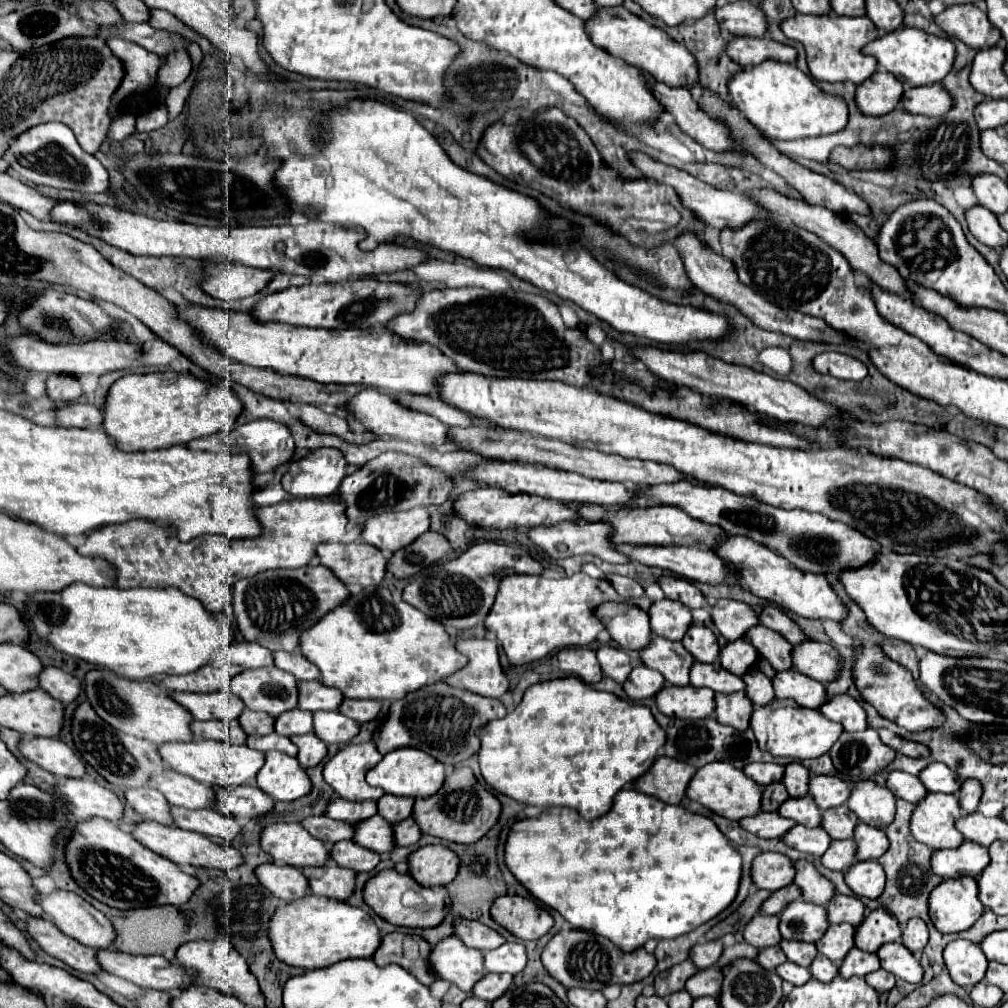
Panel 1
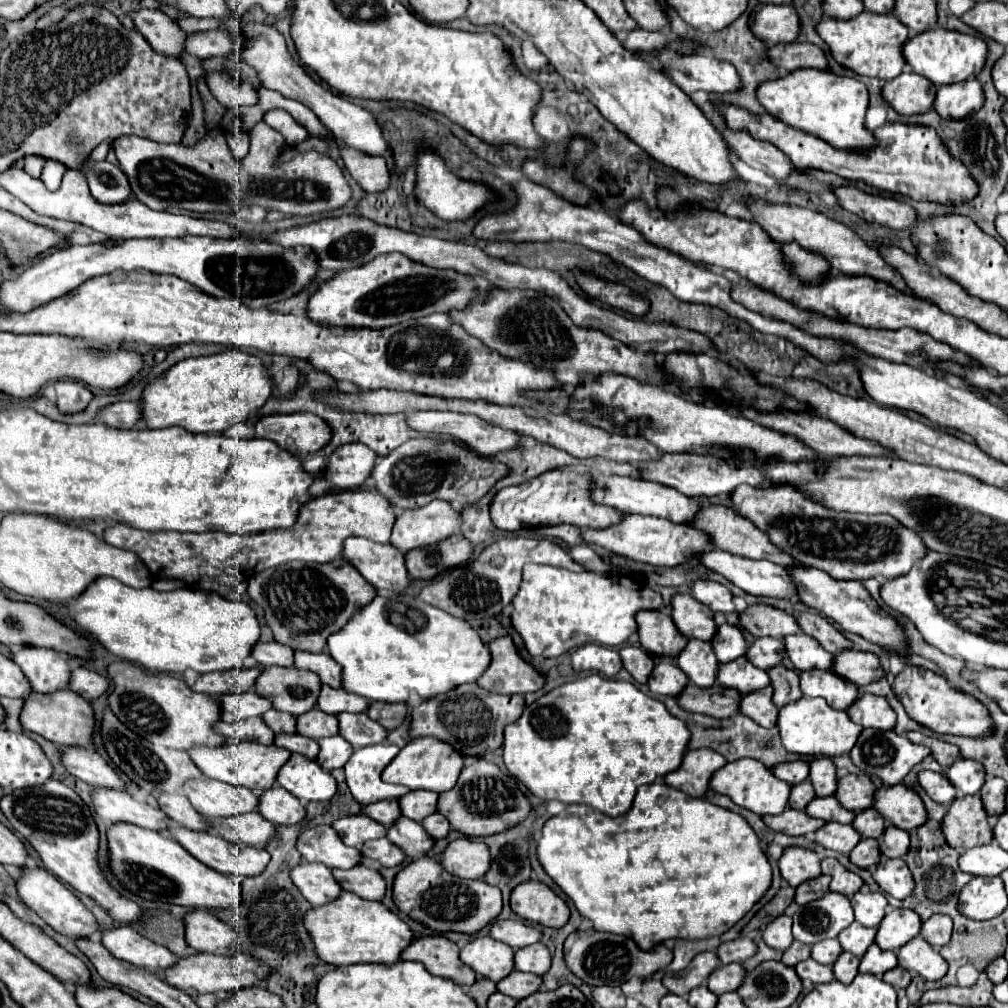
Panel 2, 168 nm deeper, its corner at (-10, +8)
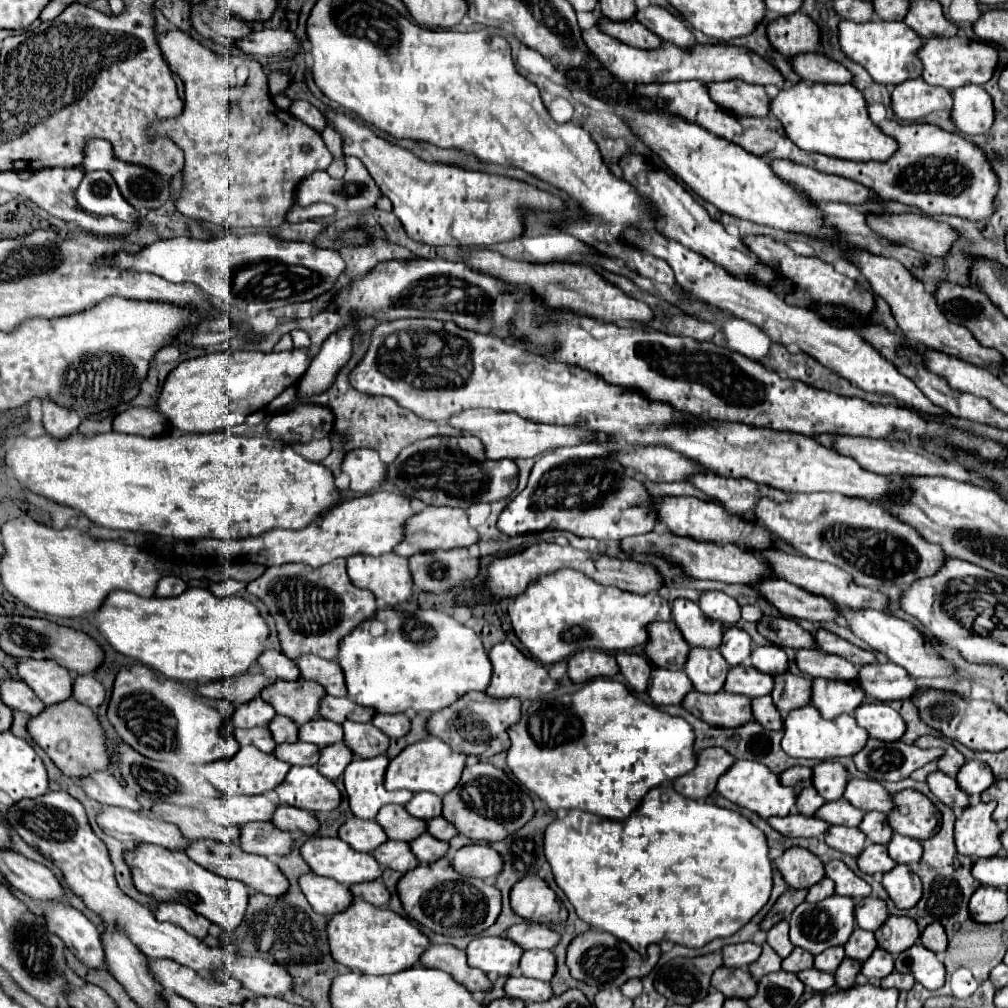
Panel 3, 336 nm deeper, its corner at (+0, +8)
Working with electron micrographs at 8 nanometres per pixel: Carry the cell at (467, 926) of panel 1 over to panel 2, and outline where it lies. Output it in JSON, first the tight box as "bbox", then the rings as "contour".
{"bbox":[490,920,542,950],"contour":[[[496,920],[490,928],[490,934],[496,940],[500,940],[500,942],[516,948],[516,950],[530,946],[530,944],[536,944],[542,938],[542,932],[538,928],[526,926],[520,920]]]}

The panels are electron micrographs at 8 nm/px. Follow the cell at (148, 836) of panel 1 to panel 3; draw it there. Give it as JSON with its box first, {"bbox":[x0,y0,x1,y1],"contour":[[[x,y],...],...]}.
{"bbox":[186,840,288,896],"contour":[[[196,840],[196,842],[190,842],[186,846],[186,854],[188,854],[190,860],[200,864],[202,868],[206,868],[214,874],[220,874],[224,878],[240,880],[256,892],[270,894],[270,896],[280,896],[288,890],[286,876],[280,872],[280,868],[272,860],[268,860],[264,856],[258,856],[258,854],[246,854],[236,844],[224,844],[224,842],[216,842],[216,840]]]}

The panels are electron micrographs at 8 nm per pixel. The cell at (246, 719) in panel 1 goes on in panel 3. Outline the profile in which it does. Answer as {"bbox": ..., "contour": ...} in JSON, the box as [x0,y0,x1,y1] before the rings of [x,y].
{"bbox":[268,716,298,742],"contour":[[[276,716],[272,724],[268,724],[268,730],[272,732],[274,740],[280,742],[296,742],[298,740],[298,726],[286,718],[286,716]]]}

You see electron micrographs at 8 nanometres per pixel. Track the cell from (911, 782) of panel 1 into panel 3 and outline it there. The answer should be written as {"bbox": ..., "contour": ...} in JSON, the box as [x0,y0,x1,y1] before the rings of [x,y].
{"bbox":[926,770,968,810],"contour":[[[938,770],[938,772],[928,774],[926,782],[928,782],[930,792],[932,792],[942,804],[946,804],[946,806],[950,806],[950,808],[960,808],[960,810],[968,806],[968,796],[956,786],[956,780],[950,778],[950,776],[946,776],[944,772]]]}

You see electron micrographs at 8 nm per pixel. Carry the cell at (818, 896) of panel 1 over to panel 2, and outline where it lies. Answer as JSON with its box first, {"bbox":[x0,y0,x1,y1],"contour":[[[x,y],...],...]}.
{"bbox":[822,858,864,896],"contour":[[[824,858],[822,860],[822,872],[832,876],[832,884],[830,884],[832,892],[852,896],[864,886],[864,880],[858,874],[850,872],[846,866],[842,866],[836,858]]]}

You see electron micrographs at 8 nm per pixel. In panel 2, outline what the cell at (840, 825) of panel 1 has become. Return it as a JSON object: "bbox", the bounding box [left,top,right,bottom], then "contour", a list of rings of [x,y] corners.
{"bbox":[852,808,888,838],"contour":[[[876,808],[858,812],[852,824],[862,834],[862,838],[880,838],[888,826],[888,822],[884,818],[880,818],[880,812]]]}

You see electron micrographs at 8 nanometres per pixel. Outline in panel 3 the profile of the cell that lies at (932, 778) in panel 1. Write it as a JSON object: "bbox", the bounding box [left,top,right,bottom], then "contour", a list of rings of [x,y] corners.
{"bbox":[956,760,994,794],"contour":[[[970,760],[966,762],[958,776],[956,776],[956,782],[960,786],[960,790],[964,790],[966,794],[980,794],[982,790],[986,790],[992,782],[994,782],[994,774],[992,770],[984,764],[984,762],[978,762],[978,760]]]}

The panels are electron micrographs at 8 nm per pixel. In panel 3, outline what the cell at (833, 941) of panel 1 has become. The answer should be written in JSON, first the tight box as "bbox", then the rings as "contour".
{"bbox":[844,928,876,960],"contour":[[[856,928],[852,938],[848,938],[848,942],[844,944],[844,950],[846,950],[846,956],[848,958],[856,958],[856,960],[866,960],[872,950],[876,948],[876,940],[874,940],[874,932],[868,932],[868,930],[862,930],[862,928]]]}

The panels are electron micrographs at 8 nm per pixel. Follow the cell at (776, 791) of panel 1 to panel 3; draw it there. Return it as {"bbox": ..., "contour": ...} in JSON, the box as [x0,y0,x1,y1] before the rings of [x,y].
{"bbox":[796,786,824,816],"contour":[[[810,786],[810,788],[804,788],[800,790],[800,794],[796,796],[796,810],[804,816],[812,816],[820,806],[824,804],[824,798],[818,796],[818,792]]]}

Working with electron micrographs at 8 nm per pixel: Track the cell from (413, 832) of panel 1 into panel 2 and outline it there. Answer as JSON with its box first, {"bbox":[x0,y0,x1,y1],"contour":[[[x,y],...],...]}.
{"bbox":[422,814,450,840],"contour":[[[430,814],[430,818],[424,818],[422,820],[422,826],[426,828],[426,832],[432,836],[432,838],[436,838],[436,840],[440,840],[440,838],[446,838],[448,836],[448,832],[450,832],[450,822],[442,816],[442,814]]]}

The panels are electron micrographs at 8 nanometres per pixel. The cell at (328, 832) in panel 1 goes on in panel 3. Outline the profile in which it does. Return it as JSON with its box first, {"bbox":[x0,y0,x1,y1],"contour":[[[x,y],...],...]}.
{"bbox":[338,816,388,852],"contour":[[[356,816],[346,820],[340,826],[338,838],[344,840],[348,846],[352,846],[358,852],[372,852],[376,846],[380,846],[382,842],[388,840],[386,832],[382,830],[382,826],[376,820],[364,822]]]}

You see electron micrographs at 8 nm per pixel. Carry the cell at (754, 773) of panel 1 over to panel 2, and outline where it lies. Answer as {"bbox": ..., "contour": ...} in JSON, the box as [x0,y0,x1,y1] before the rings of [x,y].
{"bbox":[774,760,810,786],"contour":[[[796,760],[796,762],[784,762],[782,766],[774,766],[774,776],[778,776],[780,780],[788,782],[790,786],[796,786],[800,782],[804,782],[810,774],[810,766],[806,766],[808,762],[804,760]]]}

